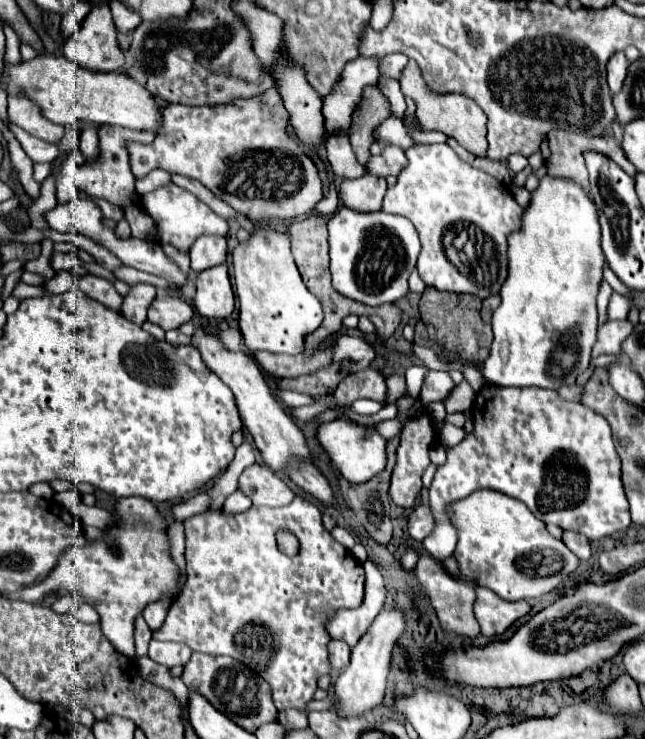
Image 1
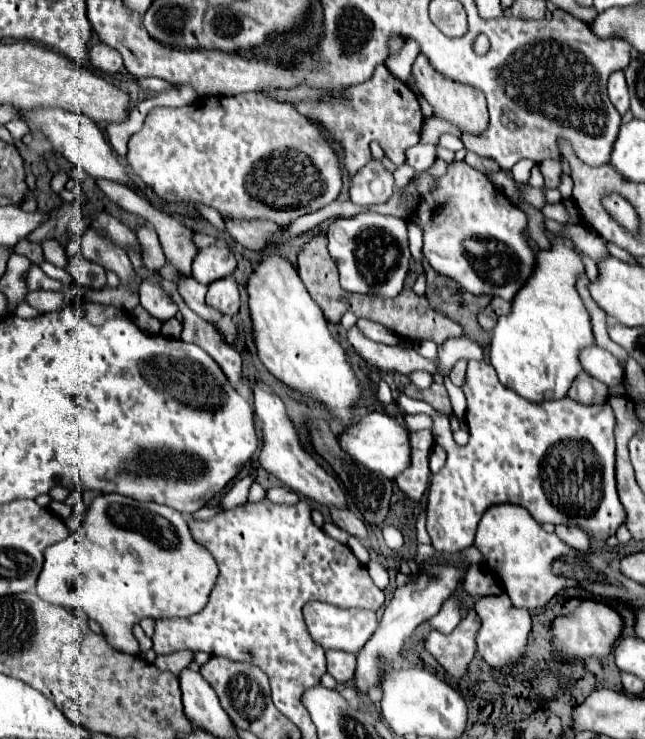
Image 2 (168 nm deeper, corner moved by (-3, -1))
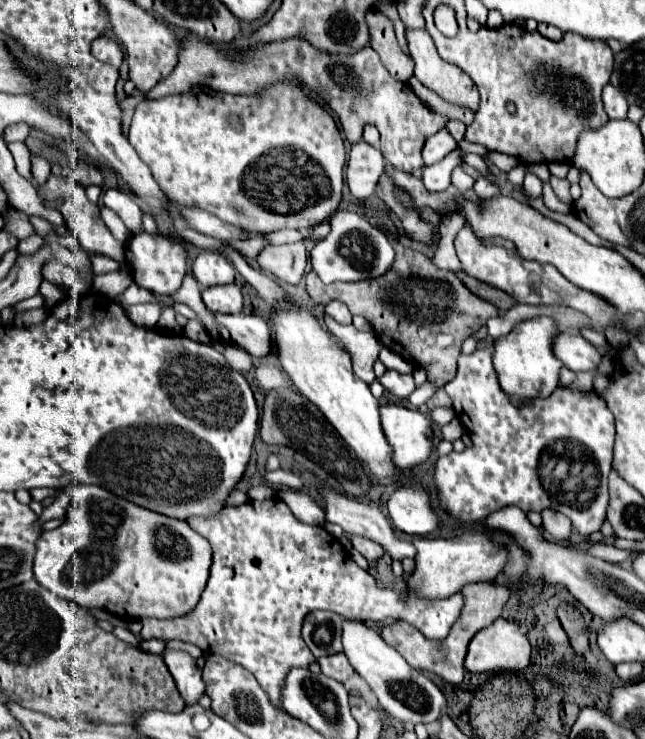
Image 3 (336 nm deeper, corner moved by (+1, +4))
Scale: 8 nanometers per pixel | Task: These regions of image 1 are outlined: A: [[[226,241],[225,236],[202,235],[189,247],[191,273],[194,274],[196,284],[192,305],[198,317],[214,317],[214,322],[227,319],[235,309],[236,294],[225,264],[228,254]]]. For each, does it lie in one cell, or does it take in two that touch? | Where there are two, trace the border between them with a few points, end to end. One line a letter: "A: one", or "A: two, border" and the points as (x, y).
A: two, border (224, 264), (218, 264), (194, 274)

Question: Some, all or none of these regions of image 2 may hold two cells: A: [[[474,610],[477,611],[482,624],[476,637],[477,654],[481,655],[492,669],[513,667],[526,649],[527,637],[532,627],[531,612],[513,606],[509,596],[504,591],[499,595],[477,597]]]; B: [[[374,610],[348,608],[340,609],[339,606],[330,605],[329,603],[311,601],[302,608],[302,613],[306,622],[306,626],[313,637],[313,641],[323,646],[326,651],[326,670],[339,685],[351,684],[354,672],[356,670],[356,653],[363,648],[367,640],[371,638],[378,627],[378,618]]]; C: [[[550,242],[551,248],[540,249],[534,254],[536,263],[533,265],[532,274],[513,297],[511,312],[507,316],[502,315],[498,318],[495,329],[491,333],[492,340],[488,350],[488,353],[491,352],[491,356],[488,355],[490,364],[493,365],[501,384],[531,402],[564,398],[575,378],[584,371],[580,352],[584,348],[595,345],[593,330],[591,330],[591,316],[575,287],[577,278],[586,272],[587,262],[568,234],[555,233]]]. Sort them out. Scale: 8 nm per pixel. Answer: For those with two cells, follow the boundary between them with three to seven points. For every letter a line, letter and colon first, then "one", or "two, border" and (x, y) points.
A: one
B: two, border (326, 651), (330, 648), (344, 649), (355, 655)
C: one

